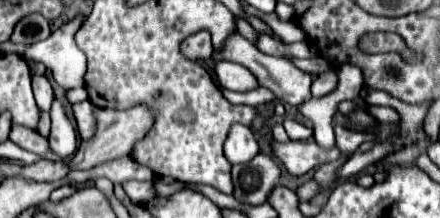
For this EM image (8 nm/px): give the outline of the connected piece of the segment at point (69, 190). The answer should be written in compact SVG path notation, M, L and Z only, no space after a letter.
M65 184L65 186L61 186L61 188L57 188L57 190L53 190L53 192L51 192L51 202L61 202L61 200L65 200L65 198L73 196L77 190L79 190L77 186Z

